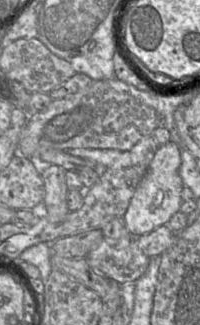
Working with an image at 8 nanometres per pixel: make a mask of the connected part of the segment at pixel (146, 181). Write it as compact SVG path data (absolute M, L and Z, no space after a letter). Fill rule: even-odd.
M173 141L158 147L146 173L137 185L123 219L133 237L147 234L167 225L170 218L180 211L184 187L180 176L181 149Z

